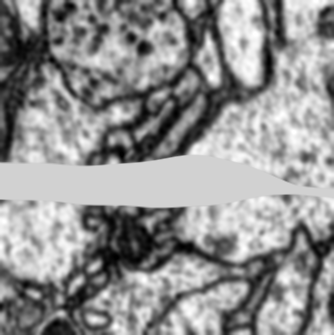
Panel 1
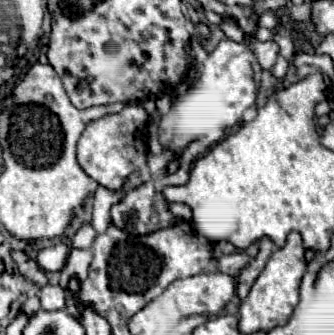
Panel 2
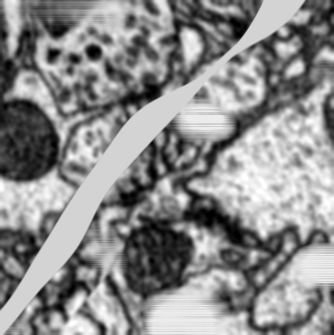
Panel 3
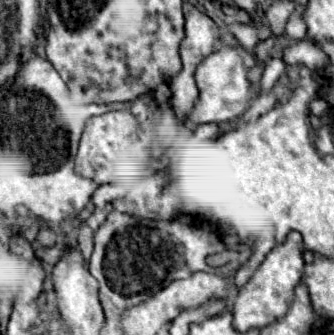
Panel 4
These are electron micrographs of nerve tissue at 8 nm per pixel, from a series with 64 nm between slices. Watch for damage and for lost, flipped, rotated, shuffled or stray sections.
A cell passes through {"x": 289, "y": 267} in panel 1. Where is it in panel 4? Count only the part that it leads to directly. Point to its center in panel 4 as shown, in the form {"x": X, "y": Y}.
{"x": 264, "y": 299}

